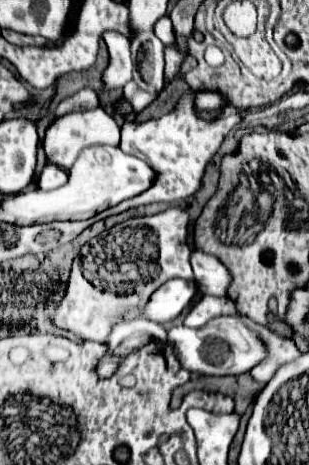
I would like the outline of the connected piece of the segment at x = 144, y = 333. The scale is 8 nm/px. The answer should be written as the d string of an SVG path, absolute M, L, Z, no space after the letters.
M134 320L134 322L124 322L118 328L114 328L110 340L106 342L112 356L104 358L98 364L98 376L108 378L126 354L142 348L150 340L162 340L164 342L166 340L164 326L148 322L148 320Z

